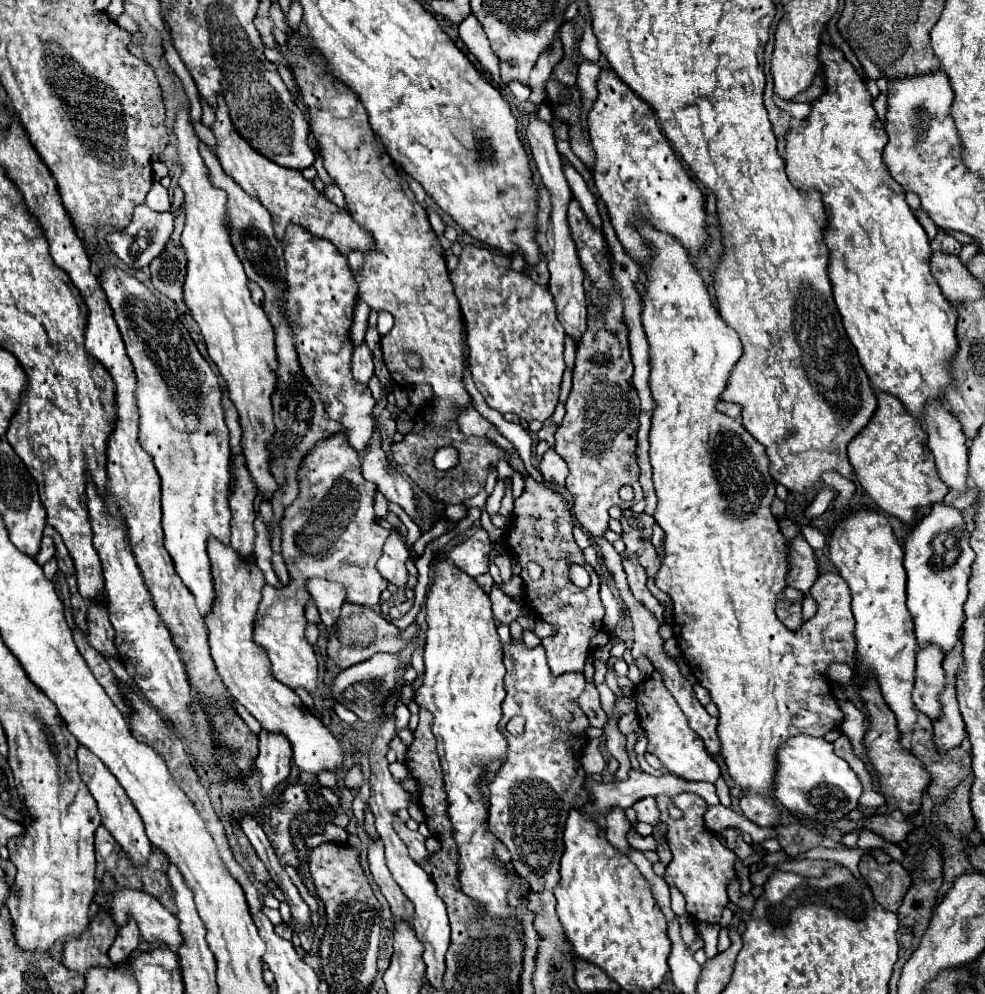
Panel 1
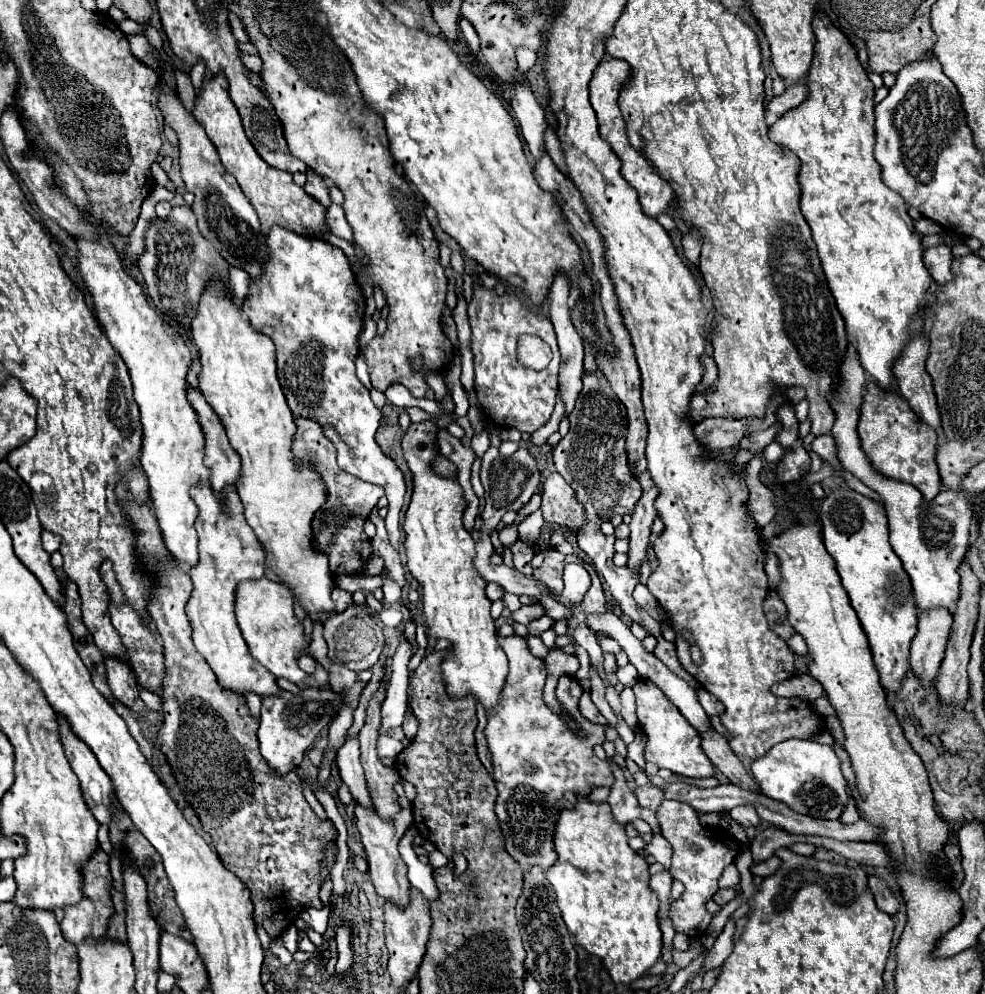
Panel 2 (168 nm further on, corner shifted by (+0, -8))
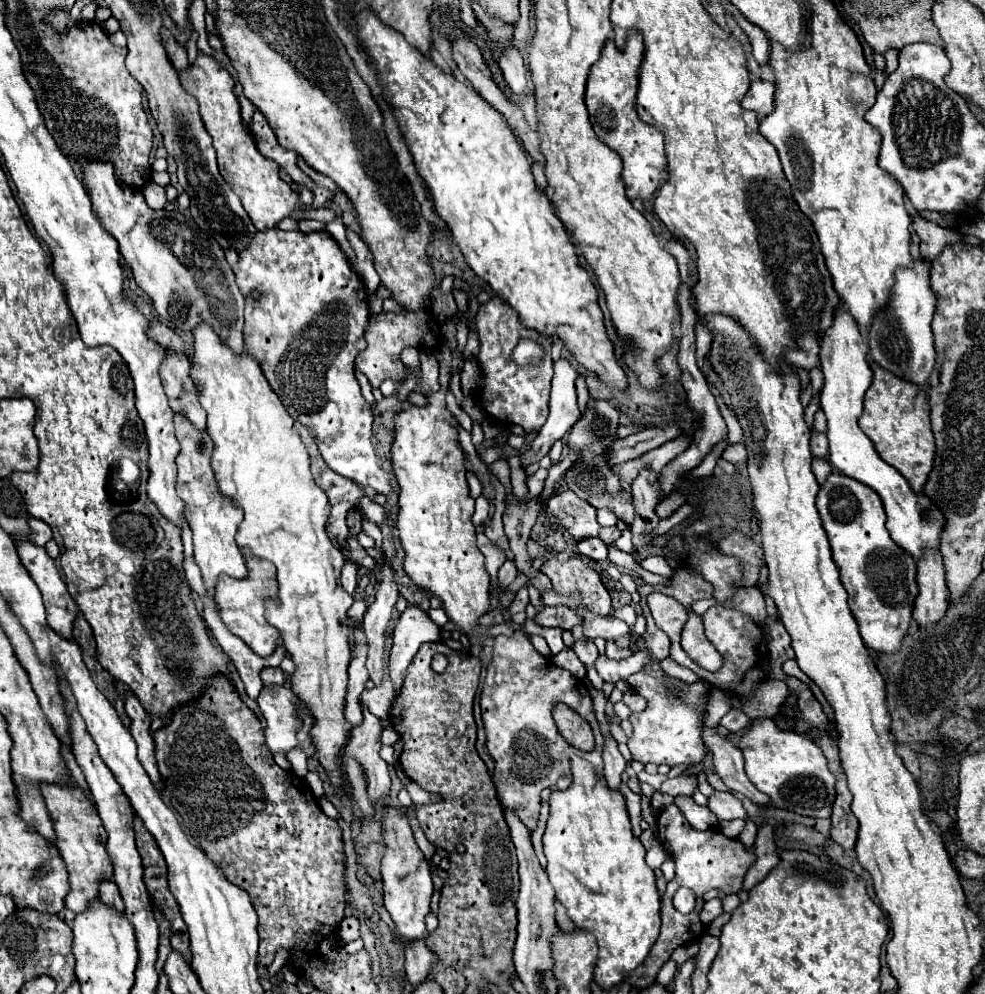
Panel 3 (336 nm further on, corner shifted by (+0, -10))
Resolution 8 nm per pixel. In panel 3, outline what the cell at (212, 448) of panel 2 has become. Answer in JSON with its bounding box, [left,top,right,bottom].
[161,350,207,432]

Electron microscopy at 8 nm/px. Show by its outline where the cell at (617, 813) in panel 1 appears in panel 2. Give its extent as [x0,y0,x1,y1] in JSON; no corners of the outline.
[607,758,659,832]

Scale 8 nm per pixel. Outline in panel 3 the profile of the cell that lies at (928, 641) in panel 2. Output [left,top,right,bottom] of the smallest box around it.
[913,554,949,628]

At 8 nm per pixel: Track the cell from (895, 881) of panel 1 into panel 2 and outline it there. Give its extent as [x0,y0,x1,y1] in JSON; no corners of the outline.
[869,876,897,914]

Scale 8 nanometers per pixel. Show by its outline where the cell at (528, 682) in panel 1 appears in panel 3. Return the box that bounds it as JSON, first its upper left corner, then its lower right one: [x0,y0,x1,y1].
[481,630,603,830]

